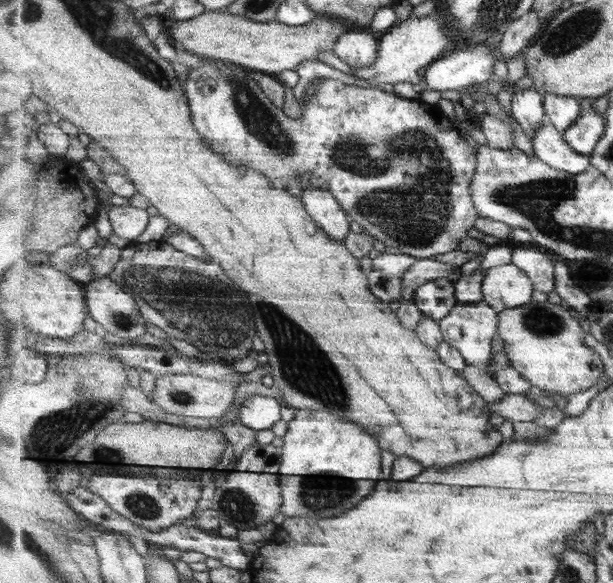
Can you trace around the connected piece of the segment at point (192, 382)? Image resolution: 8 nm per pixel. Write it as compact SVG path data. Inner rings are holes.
M168 374L156 377L155 389L149 399L160 406L166 413L195 418L224 417L234 403L237 383L229 379L206 379L196 375Z

